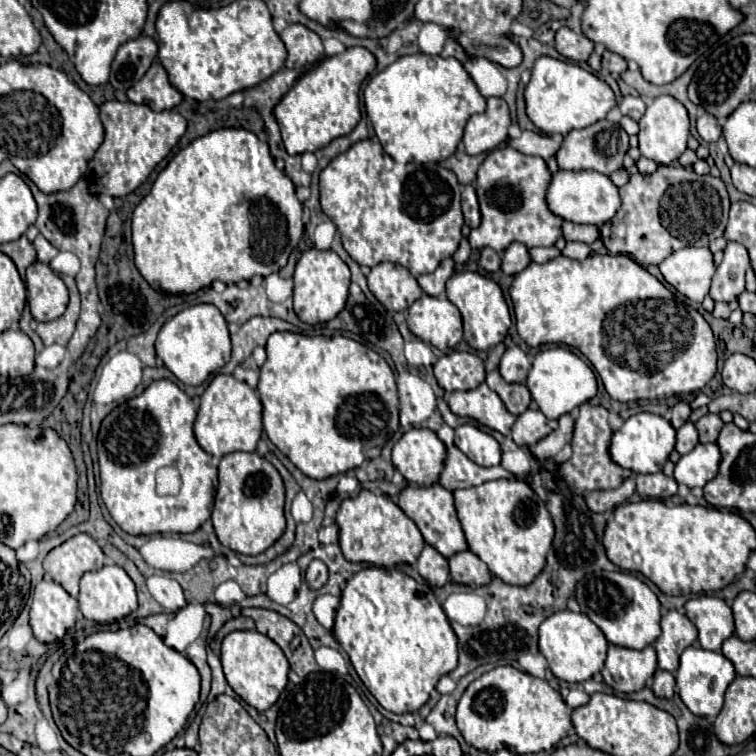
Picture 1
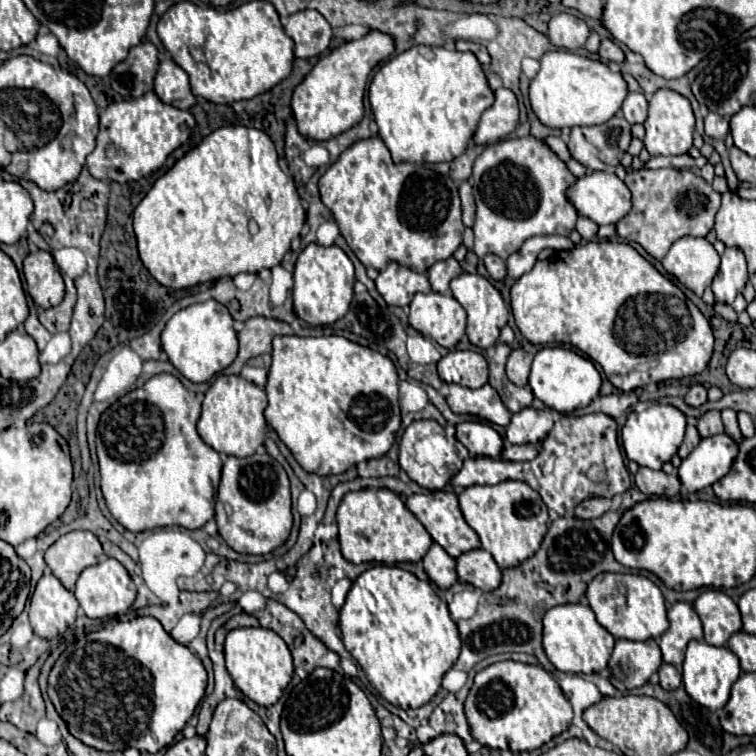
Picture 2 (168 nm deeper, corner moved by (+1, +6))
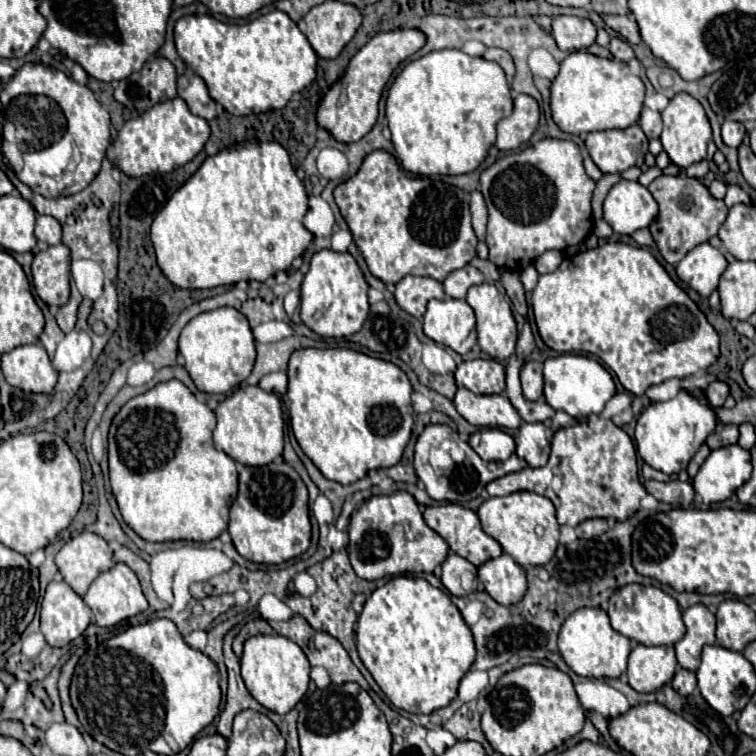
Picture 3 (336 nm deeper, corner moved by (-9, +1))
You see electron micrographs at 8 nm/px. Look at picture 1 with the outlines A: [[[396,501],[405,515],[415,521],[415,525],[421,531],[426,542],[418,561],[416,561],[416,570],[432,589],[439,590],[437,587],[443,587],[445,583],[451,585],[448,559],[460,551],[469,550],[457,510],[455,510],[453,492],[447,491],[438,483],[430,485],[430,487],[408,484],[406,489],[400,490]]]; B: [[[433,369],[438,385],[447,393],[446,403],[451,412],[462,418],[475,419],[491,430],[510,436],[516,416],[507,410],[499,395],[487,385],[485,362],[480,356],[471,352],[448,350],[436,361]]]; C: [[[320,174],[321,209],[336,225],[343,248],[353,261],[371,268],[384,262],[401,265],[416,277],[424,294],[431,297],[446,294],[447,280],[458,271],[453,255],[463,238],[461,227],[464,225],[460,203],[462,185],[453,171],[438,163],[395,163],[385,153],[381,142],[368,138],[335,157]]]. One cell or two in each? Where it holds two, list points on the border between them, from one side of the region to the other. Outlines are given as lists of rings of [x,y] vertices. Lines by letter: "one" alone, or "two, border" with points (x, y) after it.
A: two, border (426, 544), (436, 548), (447, 560)
B: two, border (485, 382), (481, 382), (474, 388), (457, 389), (447, 393)
C: two, border (452, 258), (445, 258), (431, 272), (420, 274), (416, 278)

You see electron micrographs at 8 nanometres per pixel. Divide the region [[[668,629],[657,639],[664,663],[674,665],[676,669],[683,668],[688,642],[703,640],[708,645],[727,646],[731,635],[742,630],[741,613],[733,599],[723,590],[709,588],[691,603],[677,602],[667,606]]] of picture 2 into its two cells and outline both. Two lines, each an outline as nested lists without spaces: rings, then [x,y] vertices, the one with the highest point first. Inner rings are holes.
[[[709,588],[693,602],[703,625],[703,641],[717,647],[727,646],[731,635],[742,630],[741,613],[723,590]]]
[[[677,602],[667,606],[668,629],[657,639],[664,663],[683,668],[688,642],[703,640],[703,625],[693,604]]]

